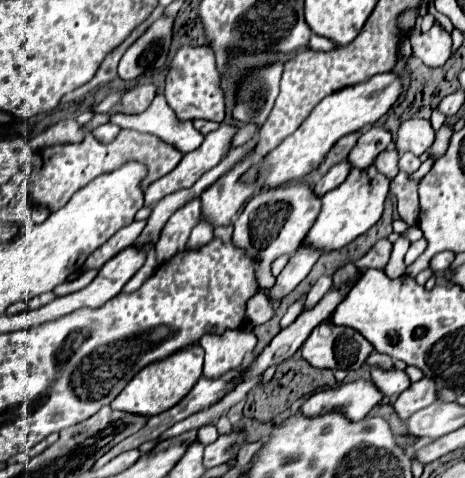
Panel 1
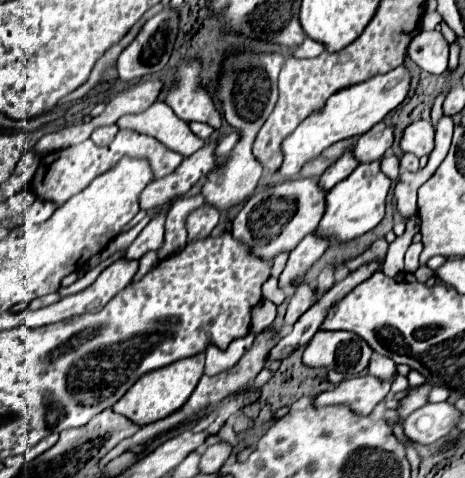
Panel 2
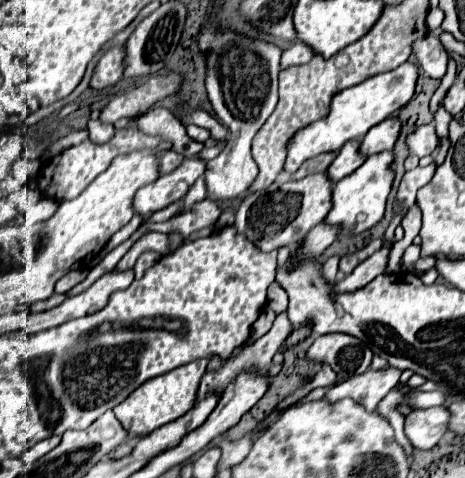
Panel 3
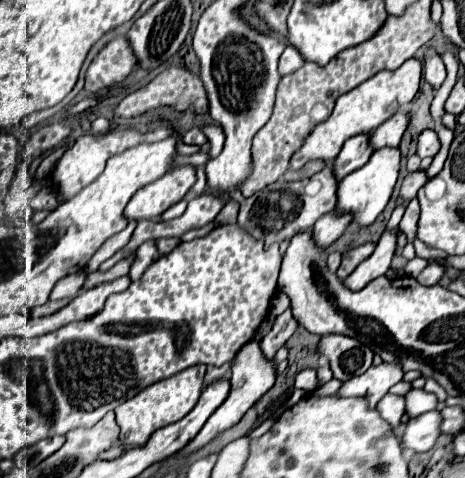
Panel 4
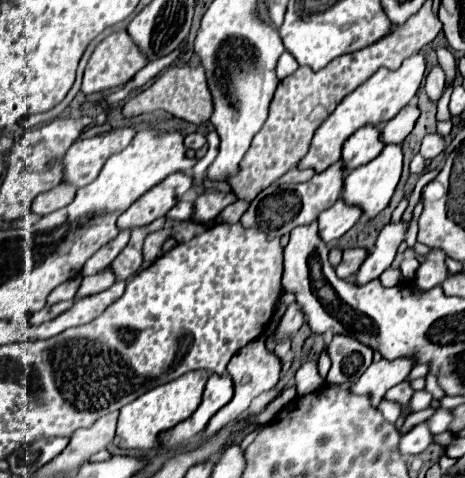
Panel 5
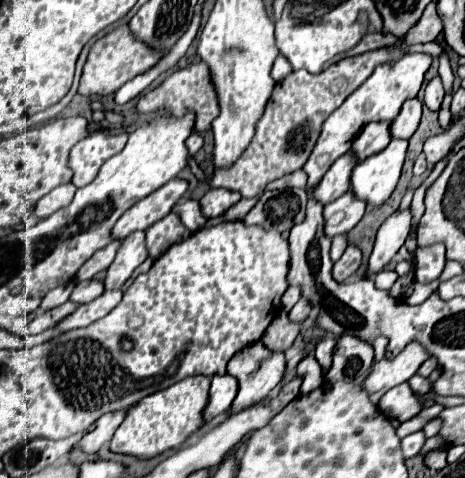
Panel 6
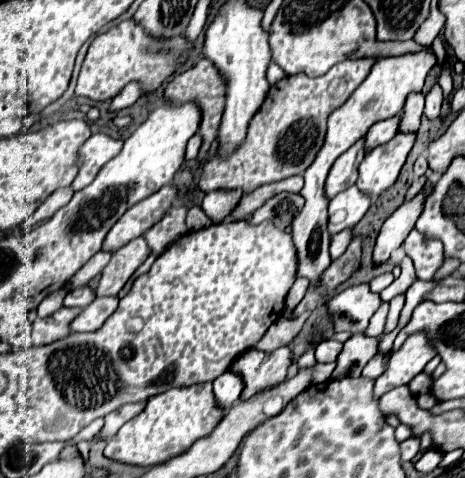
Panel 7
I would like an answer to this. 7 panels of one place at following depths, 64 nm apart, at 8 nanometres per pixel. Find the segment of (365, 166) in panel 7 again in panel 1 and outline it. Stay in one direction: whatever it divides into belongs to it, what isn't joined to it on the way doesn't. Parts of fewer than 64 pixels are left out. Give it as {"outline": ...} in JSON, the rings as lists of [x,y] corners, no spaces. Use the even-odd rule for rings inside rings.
{"outline":[[[374,166],[364,168],[364,170],[352,168],[348,178],[338,188],[322,196],[322,210],[316,222],[312,224],[310,232],[302,240],[302,244],[316,248],[320,252],[338,250],[350,244],[354,238],[364,234],[370,226],[374,226],[380,220],[382,210],[384,210],[384,200],[388,196],[388,184],[390,180],[382,176]]]}

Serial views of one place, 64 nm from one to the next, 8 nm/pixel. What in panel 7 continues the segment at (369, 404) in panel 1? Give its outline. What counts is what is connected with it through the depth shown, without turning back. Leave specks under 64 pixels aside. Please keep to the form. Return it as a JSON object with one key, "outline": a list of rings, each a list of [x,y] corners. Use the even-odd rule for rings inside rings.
{"outline":[[[424,332],[412,334],[398,352],[390,354],[386,370],[374,380],[374,398],[380,398],[396,386],[408,384],[434,356],[436,352],[428,346]]]}

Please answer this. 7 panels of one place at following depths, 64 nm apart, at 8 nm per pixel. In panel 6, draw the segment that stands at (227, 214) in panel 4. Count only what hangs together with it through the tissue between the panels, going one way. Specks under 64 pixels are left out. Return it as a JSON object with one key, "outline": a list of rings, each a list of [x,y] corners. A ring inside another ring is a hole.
{"outline":[[[242,198],[238,204],[234,204],[232,208],[228,208],[228,220],[242,220],[250,210],[252,210],[252,206],[256,204],[256,200],[258,198]]]}

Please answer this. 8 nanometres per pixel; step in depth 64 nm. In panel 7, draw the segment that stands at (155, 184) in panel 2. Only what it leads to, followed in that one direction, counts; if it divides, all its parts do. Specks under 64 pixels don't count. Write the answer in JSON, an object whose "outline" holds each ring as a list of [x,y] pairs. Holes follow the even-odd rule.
{"outline":[[[168,184],[168,186],[160,188],[156,194],[148,196],[148,198],[140,200],[138,204],[134,204],[132,208],[128,208],[126,214],[108,232],[102,250],[114,252],[120,246],[128,244],[130,240],[142,236],[148,228],[152,228],[152,224],[156,224],[156,220],[160,220],[160,216],[164,216],[168,212],[168,208],[176,200],[178,192],[180,190],[176,186]]]}

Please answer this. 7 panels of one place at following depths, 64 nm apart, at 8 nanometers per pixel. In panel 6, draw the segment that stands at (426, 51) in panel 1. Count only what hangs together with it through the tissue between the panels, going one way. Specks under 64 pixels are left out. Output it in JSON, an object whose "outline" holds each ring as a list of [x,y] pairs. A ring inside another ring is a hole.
{"outline":[[[434,76],[428,86],[426,86],[426,94],[424,94],[424,104],[430,108],[430,110],[438,110],[440,104],[442,104],[442,98],[444,98],[444,88],[442,88],[442,78],[440,76]]]}

